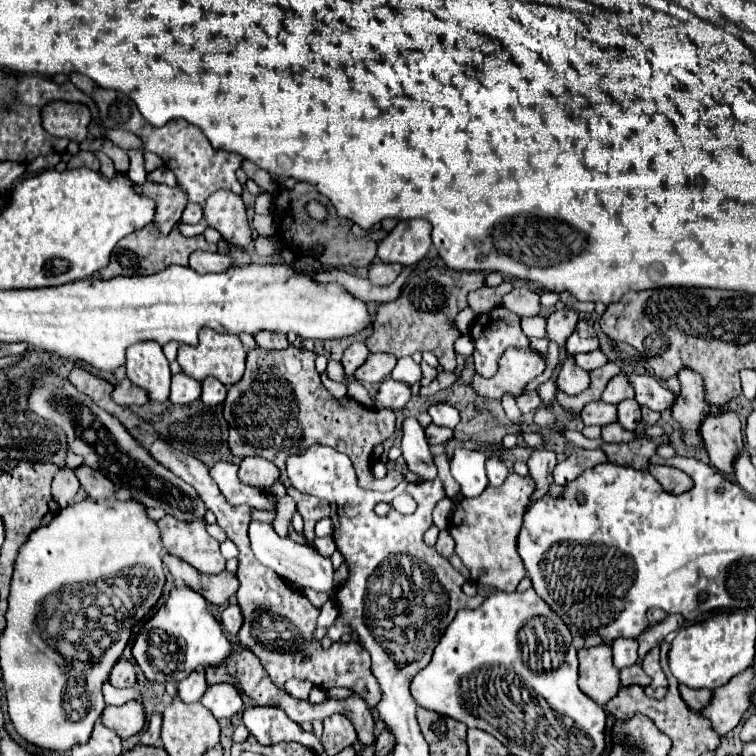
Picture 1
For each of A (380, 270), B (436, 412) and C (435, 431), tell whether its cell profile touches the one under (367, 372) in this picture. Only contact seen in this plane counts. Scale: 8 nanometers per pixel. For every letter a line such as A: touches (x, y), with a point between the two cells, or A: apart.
A: apart
B: apart
C: apart

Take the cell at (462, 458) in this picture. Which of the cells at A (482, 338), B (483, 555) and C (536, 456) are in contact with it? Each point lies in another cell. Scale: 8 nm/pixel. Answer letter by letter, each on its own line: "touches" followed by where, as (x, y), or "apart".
A: apart
B: touches (477, 495)
C: apart

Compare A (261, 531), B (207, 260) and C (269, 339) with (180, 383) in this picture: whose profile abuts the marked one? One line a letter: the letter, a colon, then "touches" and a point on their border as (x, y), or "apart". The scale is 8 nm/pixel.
A: apart
B: apart
C: apart

